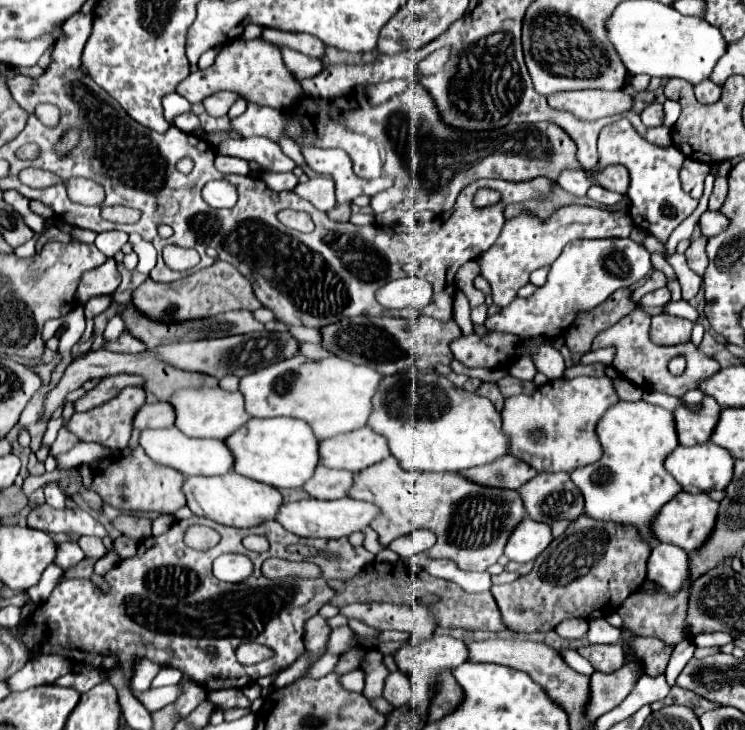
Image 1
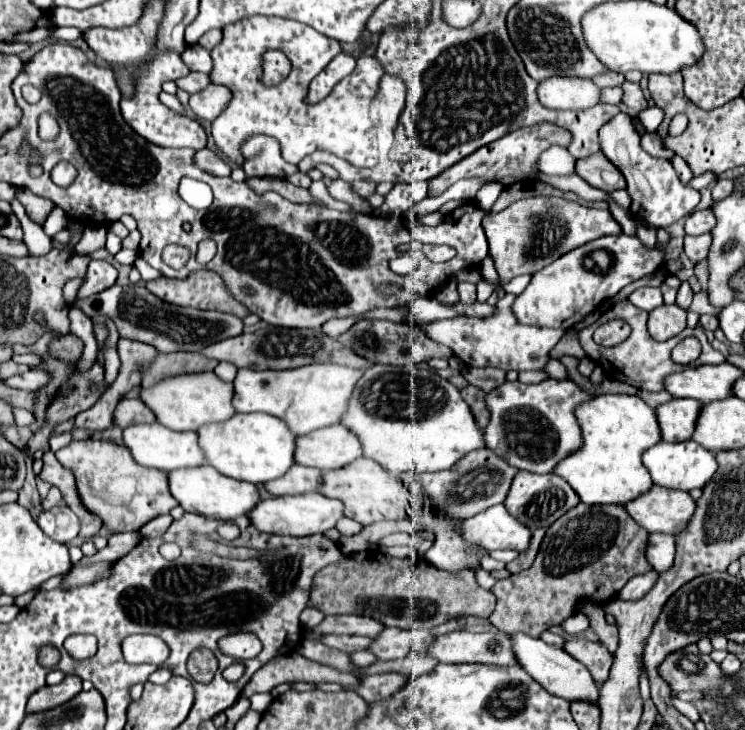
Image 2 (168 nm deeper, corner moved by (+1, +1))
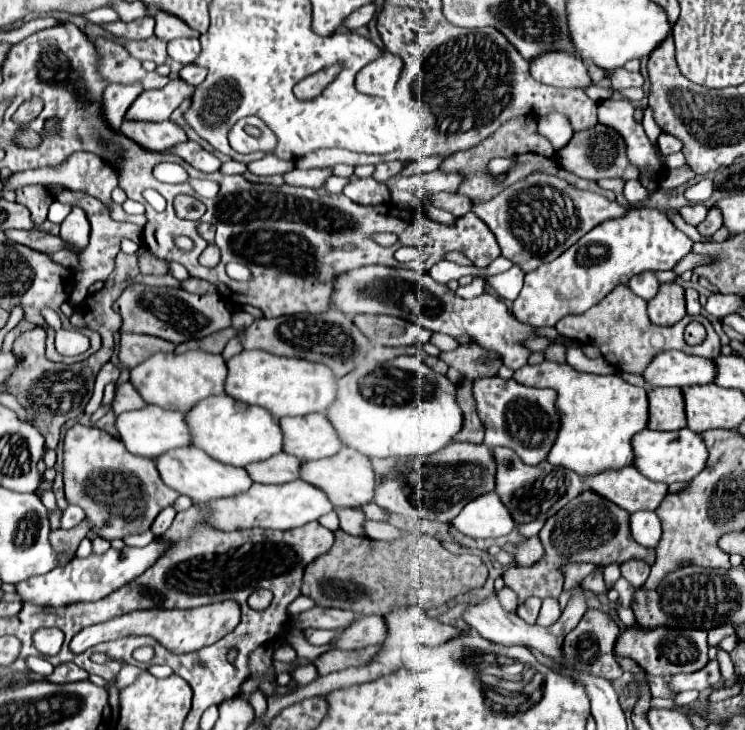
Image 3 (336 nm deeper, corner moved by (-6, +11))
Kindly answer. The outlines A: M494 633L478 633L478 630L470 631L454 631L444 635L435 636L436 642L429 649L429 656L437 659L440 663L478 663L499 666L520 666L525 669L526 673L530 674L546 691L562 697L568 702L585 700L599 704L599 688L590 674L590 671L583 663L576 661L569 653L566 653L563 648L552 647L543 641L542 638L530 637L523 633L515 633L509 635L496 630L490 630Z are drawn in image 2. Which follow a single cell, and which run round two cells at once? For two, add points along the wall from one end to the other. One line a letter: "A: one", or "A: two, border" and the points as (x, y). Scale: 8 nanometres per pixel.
A: two, border (511, 635), (512, 648), (519, 665)

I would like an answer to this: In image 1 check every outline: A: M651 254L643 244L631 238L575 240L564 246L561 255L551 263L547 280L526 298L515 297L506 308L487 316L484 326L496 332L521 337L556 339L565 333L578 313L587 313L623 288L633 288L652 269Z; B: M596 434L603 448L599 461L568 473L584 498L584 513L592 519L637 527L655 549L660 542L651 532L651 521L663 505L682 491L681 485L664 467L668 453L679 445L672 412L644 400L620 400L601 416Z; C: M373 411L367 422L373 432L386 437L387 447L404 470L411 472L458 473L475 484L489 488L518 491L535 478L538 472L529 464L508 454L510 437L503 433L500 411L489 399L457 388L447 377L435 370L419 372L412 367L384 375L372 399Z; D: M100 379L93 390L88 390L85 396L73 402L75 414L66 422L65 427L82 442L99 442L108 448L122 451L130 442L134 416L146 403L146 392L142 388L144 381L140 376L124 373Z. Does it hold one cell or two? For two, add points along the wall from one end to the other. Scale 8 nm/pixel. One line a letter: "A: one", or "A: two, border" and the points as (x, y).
A: one
B: one
C: two, border (507, 454), (503, 454), (490, 462), (468, 467), (457, 472)
D: two, border (141, 386), (125, 386), (104, 403), (75, 413)

